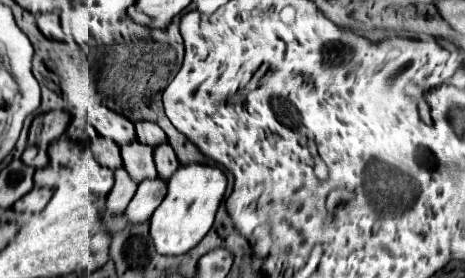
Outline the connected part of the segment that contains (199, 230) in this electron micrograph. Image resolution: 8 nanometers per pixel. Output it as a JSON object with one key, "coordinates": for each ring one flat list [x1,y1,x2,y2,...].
{"coordinates":[[188,164,180,166,168,180,168,196,154,210,150,218,150,236,160,254,186,254,192,250,212,228,216,210,226,192,226,176,216,166]]}

